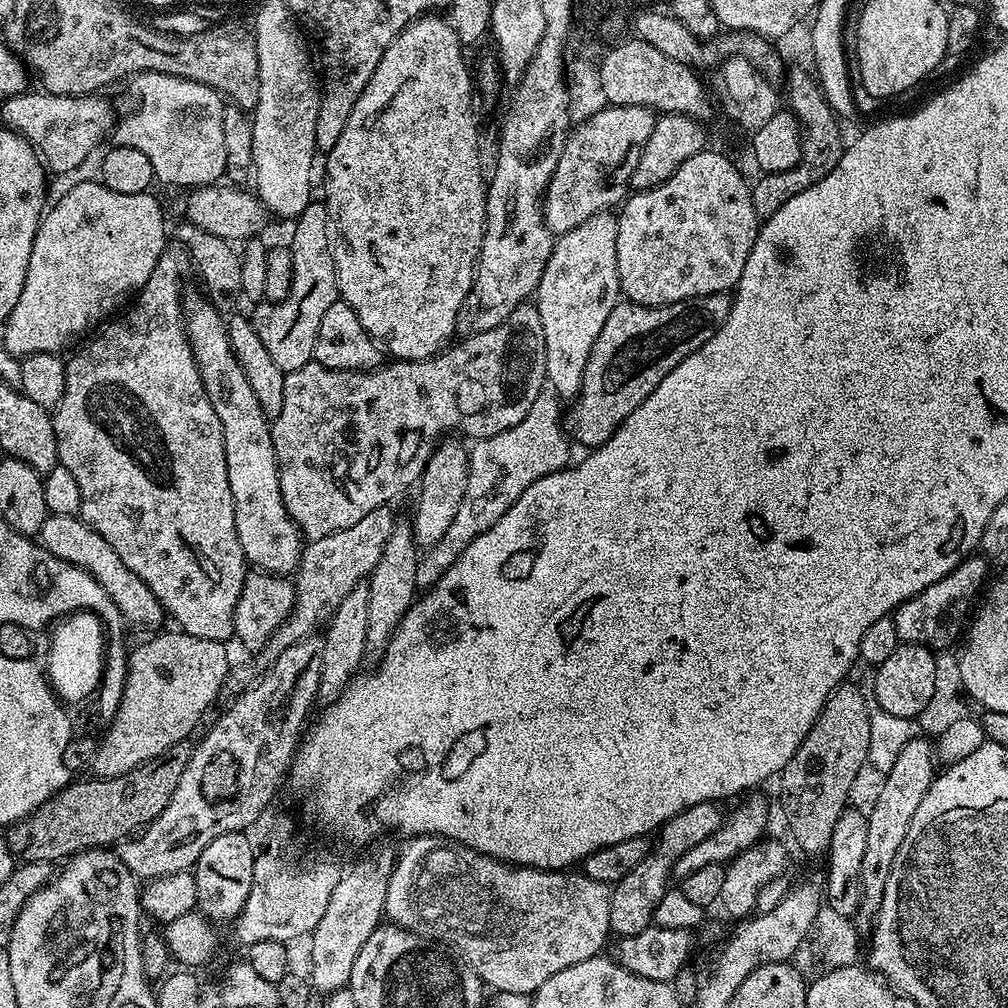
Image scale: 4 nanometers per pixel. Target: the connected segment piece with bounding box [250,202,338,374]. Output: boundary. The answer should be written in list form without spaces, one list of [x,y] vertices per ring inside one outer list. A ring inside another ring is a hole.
[[[313,202],[302,210],[302,214],[295,217],[296,229],[292,232],[290,247],[294,258],[294,282],[290,286],[290,294],[286,298],[275,302],[260,302],[255,305],[250,312],[250,319],[254,330],[258,330],[258,338],[262,338],[262,346],[266,346],[266,351],[270,353],[270,358],[278,362],[278,366],[283,372],[290,373],[298,370],[302,366],[313,363],[314,342],[318,338],[318,326],[322,326],[322,318],[326,310],[338,298],[336,287],[336,258],[330,251],[330,217],[328,205],[324,202]]]

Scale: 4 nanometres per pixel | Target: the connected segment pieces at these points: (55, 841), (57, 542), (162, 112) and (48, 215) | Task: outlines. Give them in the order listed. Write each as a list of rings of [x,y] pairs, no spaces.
[[[183,740],[158,754],[158,758],[139,764],[121,776],[68,783],[61,792],[55,792],[42,806],[7,829],[12,855],[24,862],[55,865],[56,860],[67,861],[90,848],[119,845],[166,810],[166,802],[170,802],[174,790],[178,790],[182,770],[186,770],[192,750],[193,745]]]
[[[48,515],[46,522],[42,522],[42,530],[38,533],[38,543],[50,550],[50,554],[86,570],[86,574],[90,574],[94,582],[98,582],[98,586],[106,590],[106,594],[112,599],[114,606],[118,606],[125,621],[129,620],[140,628],[159,629],[159,624],[166,620],[164,608],[160,605],[160,600],[154,598],[150,586],[146,586],[146,582],[142,582],[142,578],[134,574],[134,570],[125,566],[122,558],[114,554],[114,546],[110,546],[110,542],[106,542],[106,538],[102,538],[102,534],[98,534],[98,530],[91,528],[79,515]]]
[[[142,72],[131,77],[132,92],[136,95],[136,109],[117,119],[110,140],[115,146],[130,146],[142,150],[150,158],[153,177],[164,184],[191,190],[203,188],[205,184],[217,183],[226,173],[226,137],[222,134],[222,114],[226,100],[215,88],[202,82],[187,80],[161,72]]]
[[[93,178],[93,180],[84,180],[81,184],[74,185],[53,208],[51,205],[45,211],[36,231],[34,246],[30,250],[30,266],[26,270],[26,282],[22,286],[22,298],[18,298],[18,306],[14,306],[14,310],[8,315],[7,321],[3,325],[3,328],[5,328],[2,332],[2,338],[6,342],[6,350],[10,355],[23,358],[39,352],[63,353],[62,350],[67,344],[74,343],[87,328],[93,327],[92,329],[95,329],[101,322],[107,321],[113,314],[119,313],[135,297],[140,288],[146,286],[146,278],[150,278],[150,274],[154,274],[154,266],[158,266],[158,258],[163,254],[166,247],[166,241],[164,241],[164,212],[160,209],[159,202],[152,195],[151,191],[139,192],[138,194],[118,194],[118,190],[110,190],[99,179]]]

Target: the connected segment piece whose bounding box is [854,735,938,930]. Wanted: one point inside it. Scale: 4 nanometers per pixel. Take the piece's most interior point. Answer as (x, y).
(909, 775)

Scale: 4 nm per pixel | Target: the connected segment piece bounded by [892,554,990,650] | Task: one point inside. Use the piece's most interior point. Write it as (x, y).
(934, 618)

